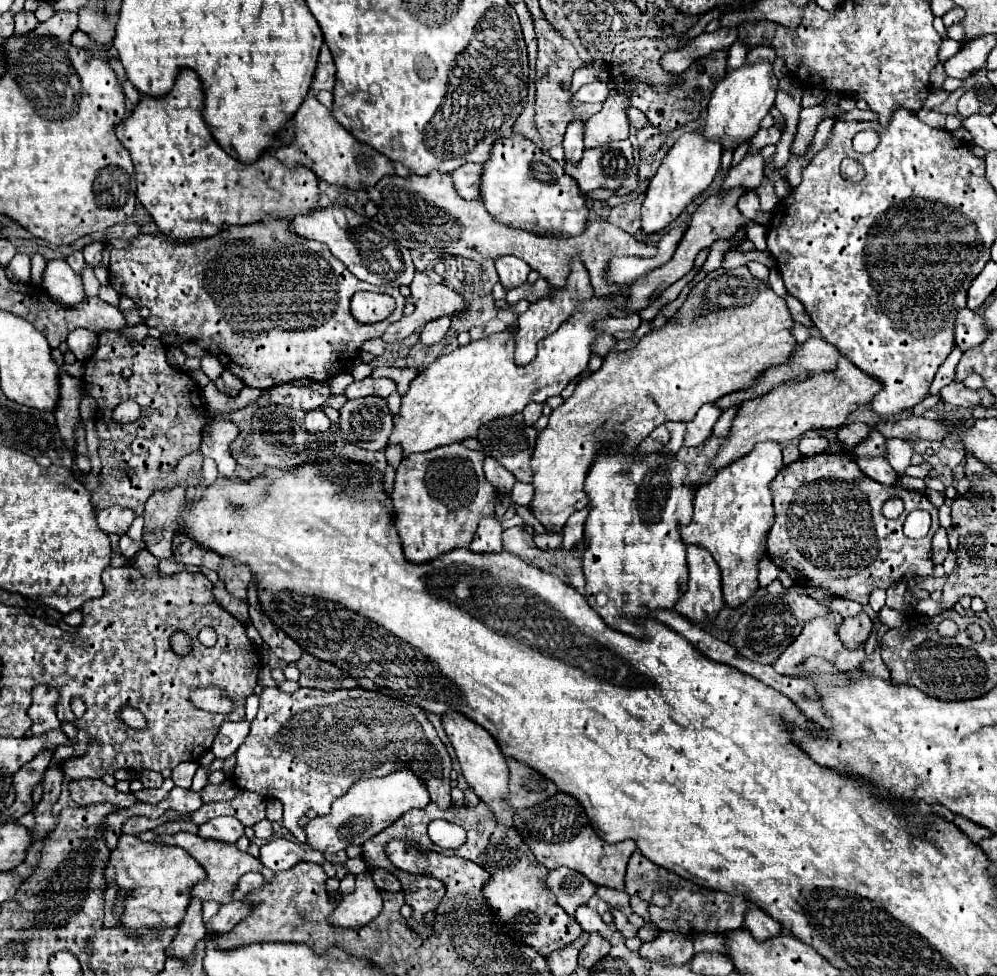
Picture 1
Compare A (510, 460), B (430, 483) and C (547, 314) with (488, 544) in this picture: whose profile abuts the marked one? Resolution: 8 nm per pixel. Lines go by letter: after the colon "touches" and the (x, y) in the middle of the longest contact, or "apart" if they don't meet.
A: apart
B: touches (477, 527)
C: apart

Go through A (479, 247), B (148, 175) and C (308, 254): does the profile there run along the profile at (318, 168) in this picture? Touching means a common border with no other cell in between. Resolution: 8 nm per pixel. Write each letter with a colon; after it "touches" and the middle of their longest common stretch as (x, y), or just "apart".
A: touches (380, 179)
B: touches (296, 167)
C: apart

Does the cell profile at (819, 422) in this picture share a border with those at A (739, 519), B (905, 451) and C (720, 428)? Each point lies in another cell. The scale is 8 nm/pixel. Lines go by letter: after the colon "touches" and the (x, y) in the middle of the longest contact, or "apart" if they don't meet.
A: touches (736, 460)
B: apart
C: touches (732, 421)

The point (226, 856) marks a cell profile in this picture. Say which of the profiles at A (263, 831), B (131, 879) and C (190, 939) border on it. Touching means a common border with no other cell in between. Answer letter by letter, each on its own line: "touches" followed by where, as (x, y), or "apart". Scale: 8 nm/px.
A: apart
B: touches (190, 856)
C: touches (198, 898)

